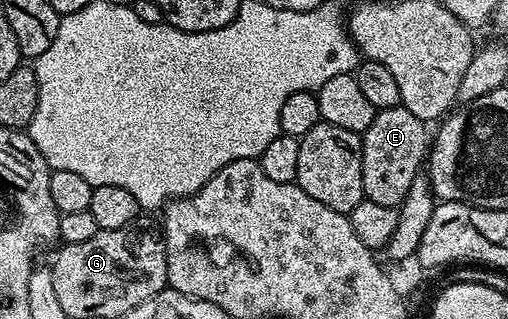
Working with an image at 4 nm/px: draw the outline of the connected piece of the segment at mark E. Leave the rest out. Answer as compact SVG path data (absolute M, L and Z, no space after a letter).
M401 105L378 111L372 125L368 125L362 136L362 194L376 201L376 205L399 208L412 181L423 170L428 159L427 124L420 117L408 113Z

